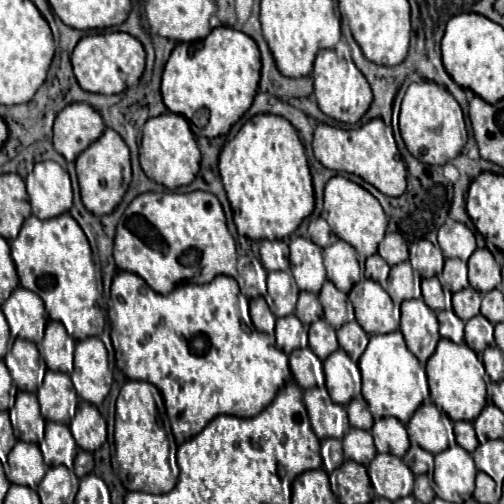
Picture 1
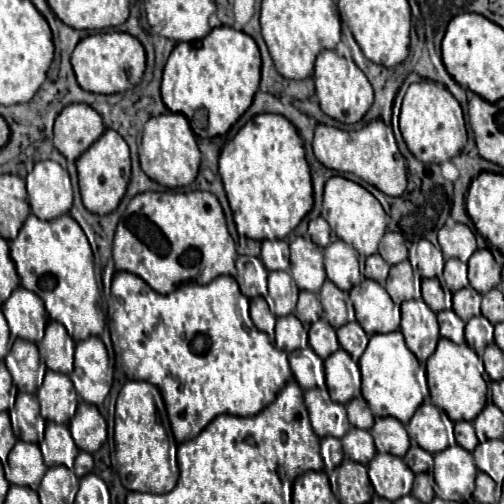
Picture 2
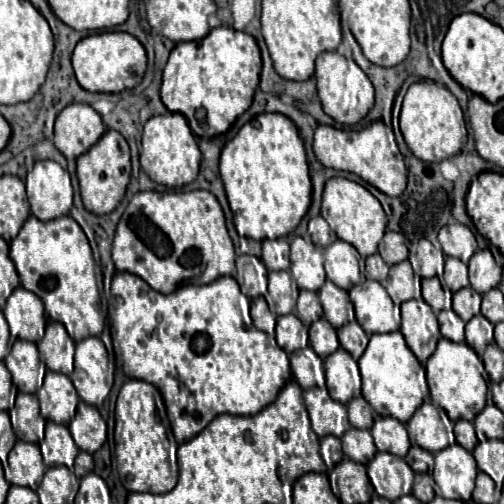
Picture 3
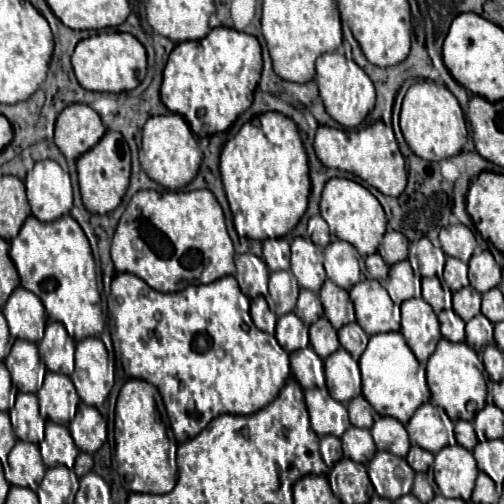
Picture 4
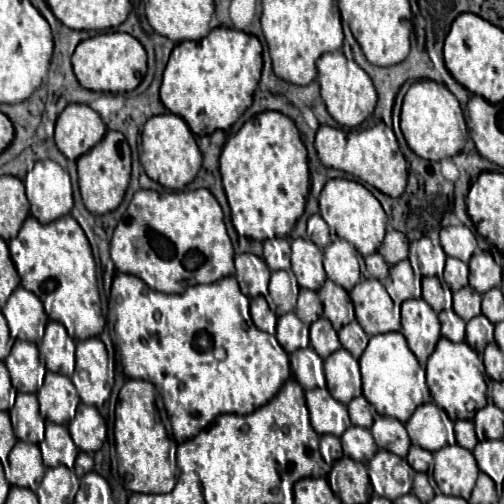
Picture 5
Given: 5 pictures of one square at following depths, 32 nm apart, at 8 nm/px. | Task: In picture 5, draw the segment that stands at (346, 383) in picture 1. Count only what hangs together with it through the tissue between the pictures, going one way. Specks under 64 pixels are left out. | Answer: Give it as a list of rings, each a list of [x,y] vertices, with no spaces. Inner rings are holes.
[[[340,348],[324,360],[324,374],[328,390],[336,400],[348,404],[352,398],[362,394],[362,377],[359,362],[348,350]]]

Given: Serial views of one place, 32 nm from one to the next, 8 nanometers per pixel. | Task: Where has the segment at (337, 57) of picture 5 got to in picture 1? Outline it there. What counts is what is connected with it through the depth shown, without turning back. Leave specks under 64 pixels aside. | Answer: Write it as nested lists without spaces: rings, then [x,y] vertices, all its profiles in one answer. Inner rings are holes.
[[[334,50],[318,52],[314,70],[312,70],[312,78],[314,78],[314,96],[318,100],[320,110],[334,120],[354,124],[366,114],[366,110],[372,104],[372,88],[370,88],[368,80],[364,78],[364,74],[352,62],[338,58]]]

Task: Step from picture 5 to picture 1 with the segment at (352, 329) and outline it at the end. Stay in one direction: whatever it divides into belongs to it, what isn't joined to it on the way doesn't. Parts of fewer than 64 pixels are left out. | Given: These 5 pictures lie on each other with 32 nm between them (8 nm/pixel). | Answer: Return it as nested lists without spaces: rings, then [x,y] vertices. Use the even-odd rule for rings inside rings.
[[[354,320],[344,324],[338,330],[338,344],[344,352],[348,352],[348,356],[352,356],[354,362],[358,362],[358,358],[364,354],[366,346],[368,346],[368,334],[362,330],[362,326]]]

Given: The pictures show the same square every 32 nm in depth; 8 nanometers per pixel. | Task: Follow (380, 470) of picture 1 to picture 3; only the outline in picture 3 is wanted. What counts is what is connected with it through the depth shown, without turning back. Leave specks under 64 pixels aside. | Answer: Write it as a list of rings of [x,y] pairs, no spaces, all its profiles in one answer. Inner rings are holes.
[[[378,452],[372,458],[372,462],[368,464],[368,476],[378,496],[388,500],[410,494],[414,482],[414,472],[406,464],[406,460],[388,452]]]

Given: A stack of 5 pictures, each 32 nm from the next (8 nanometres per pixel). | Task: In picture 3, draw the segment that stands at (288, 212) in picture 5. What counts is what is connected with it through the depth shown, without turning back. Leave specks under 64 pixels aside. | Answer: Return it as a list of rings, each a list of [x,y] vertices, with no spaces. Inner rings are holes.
[[[260,114],[254,116],[250,122],[246,122],[240,128],[240,132],[230,142],[226,142],[224,150],[221,150],[219,172],[224,182],[229,206],[234,212],[234,224],[240,236],[252,240],[284,238],[298,226],[298,222],[302,220],[302,216],[310,206],[312,184],[310,184],[304,144],[296,124],[284,114]]]

